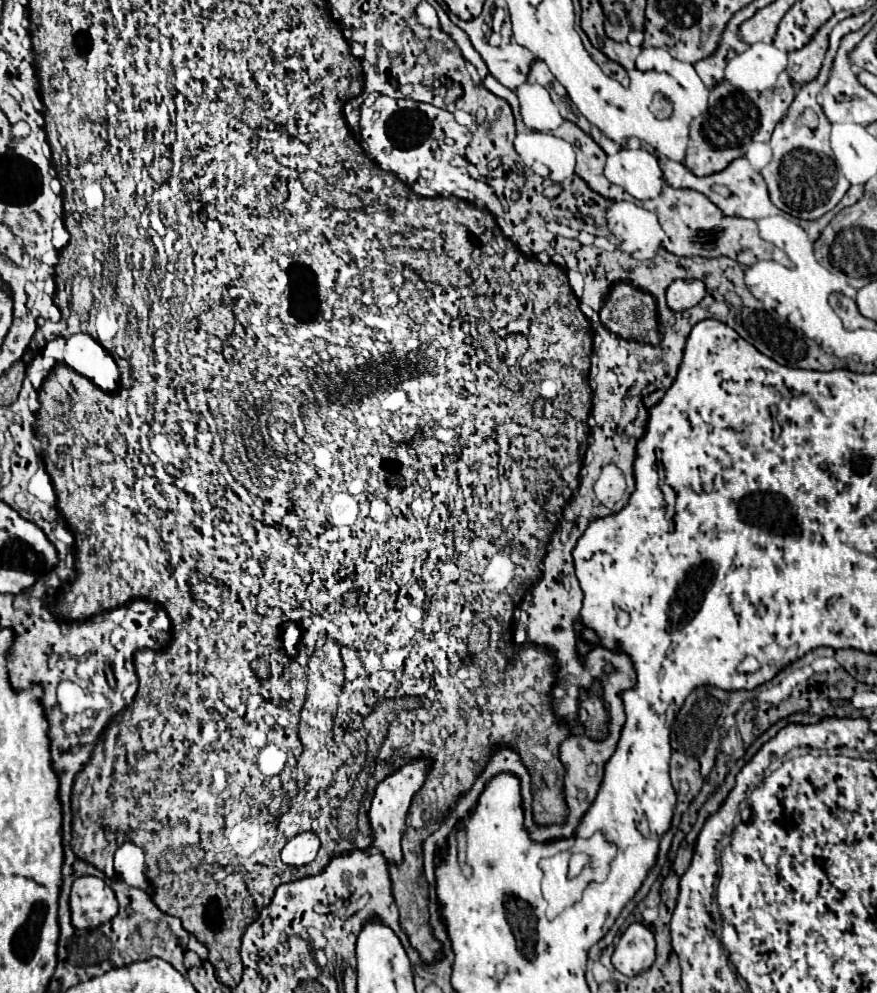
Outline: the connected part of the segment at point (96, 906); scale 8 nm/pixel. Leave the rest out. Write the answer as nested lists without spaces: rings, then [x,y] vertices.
[[[78,877],[70,893],[70,911],[76,929],[94,929],[118,913],[118,901],[102,879]]]

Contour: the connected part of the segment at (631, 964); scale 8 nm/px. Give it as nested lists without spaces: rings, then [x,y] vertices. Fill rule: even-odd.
[[[632,923],[624,931],[614,949],[612,965],[620,973],[634,977],[636,973],[642,973],[644,969],[652,967],[654,959],[656,959],[654,933],[644,923]]]

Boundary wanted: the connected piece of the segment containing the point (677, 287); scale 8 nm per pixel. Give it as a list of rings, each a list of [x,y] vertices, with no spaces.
[[[676,279],[666,289],[666,301],[672,311],[686,311],[694,305],[698,305],[706,295],[706,287],[702,281],[682,281]]]

